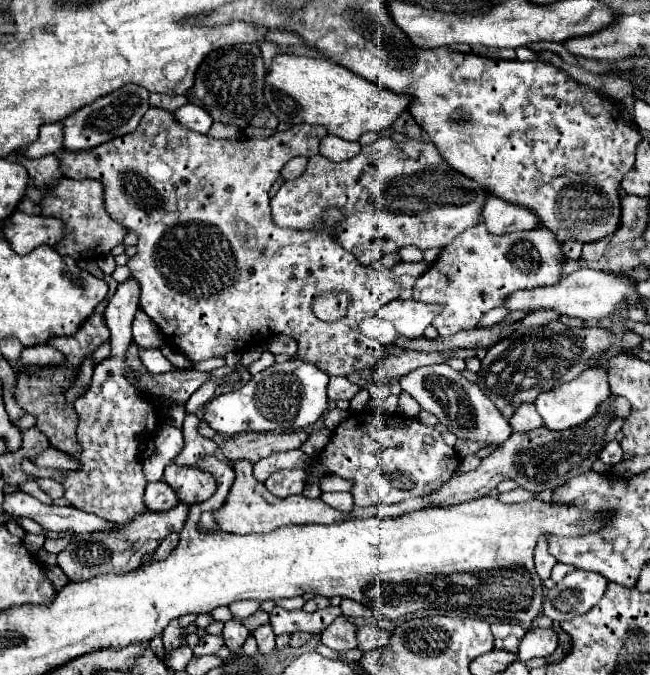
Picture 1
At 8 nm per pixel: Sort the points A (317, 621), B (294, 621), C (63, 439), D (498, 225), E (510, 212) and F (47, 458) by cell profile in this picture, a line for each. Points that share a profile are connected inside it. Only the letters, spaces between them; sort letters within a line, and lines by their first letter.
A B
C
D E
F

